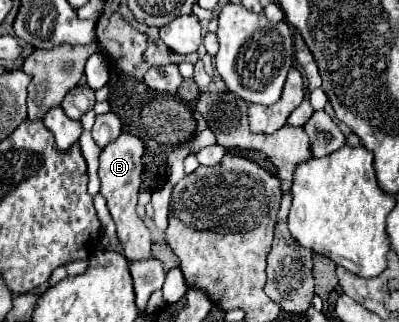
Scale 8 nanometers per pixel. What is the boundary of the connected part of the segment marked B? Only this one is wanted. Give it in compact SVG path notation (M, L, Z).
M121 133L113 143L109 143L99 155L99 181L101 181L101 195L107 201L111 217L117 225L117 237L125 247L125 257L129 261L141 261L151 257L151 233L145 223L137 217L137 193L141 187L141 173L143 173L143 141L135 135Z

